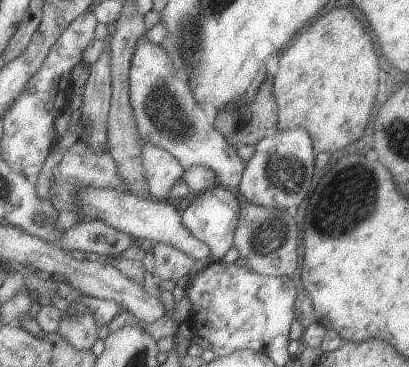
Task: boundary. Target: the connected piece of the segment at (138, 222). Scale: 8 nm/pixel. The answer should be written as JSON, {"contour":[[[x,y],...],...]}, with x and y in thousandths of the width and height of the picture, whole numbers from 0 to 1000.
{"contour":[[[232,510],[188,526],[188,542],[213,589],[318,638],[335,659],[372,654],[381,665],[416,665],[474,708],[513,698],[513,670],[474,643],[447,610],[445,583],[425,548],[386,545],[372,534],[345,534],[308,518],[298,526],[281,515],[235,515]]]}

